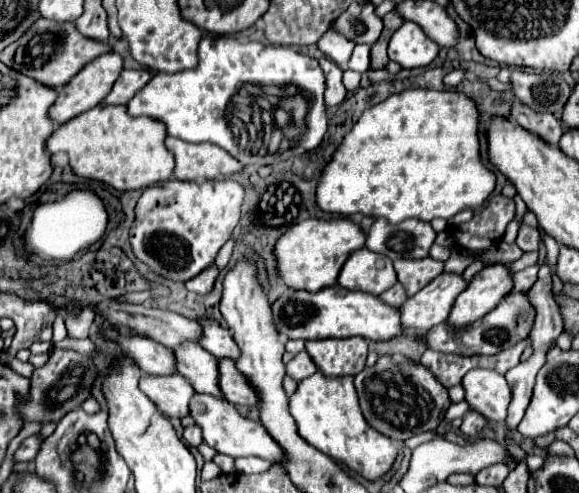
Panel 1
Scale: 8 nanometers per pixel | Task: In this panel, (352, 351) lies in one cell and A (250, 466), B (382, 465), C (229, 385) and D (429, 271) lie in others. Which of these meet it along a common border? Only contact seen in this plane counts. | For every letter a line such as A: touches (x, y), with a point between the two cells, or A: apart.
A: apart
B: touches (334, 376)
C: apart
D: apart

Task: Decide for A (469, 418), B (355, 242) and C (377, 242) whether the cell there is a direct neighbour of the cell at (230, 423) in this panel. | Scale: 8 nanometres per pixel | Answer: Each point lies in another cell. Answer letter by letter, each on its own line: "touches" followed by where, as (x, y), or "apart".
A: apart
B: apart
C: apart

